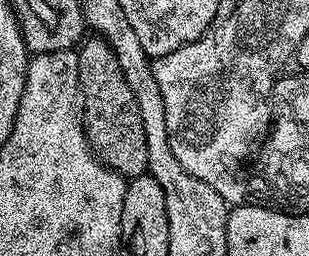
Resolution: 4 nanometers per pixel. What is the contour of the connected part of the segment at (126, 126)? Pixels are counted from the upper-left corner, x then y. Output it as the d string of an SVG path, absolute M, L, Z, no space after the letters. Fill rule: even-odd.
M88 36L83 39L78 50L78 76L84 135L93 154L103 166L110 167L125 180L148 173L146 134L141 130L130 84L126 84L126 76L122 76L122 68L118 68L118 56L114 56L104 38Z

